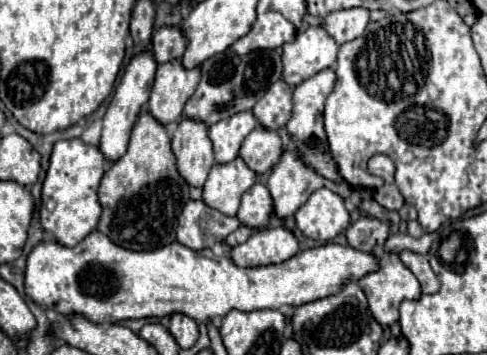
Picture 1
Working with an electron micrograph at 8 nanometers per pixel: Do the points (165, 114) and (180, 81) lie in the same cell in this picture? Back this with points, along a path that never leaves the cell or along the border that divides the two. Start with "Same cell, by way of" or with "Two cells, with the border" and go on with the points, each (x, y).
Same cell, by way of (170, 98)

